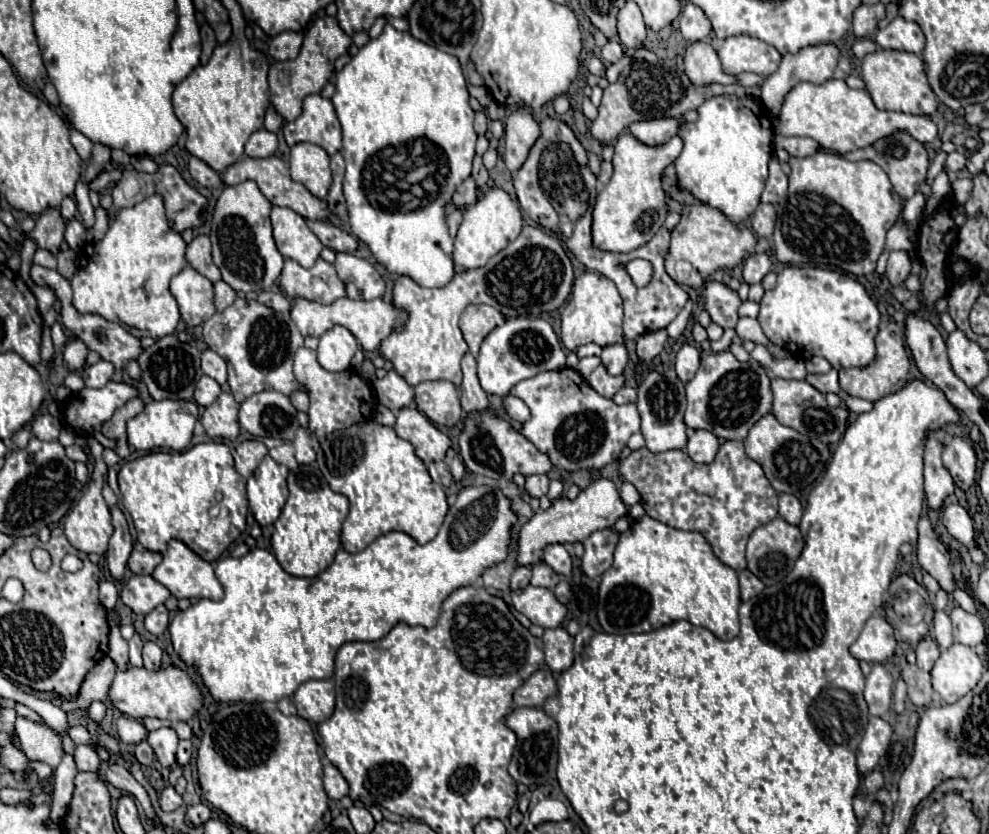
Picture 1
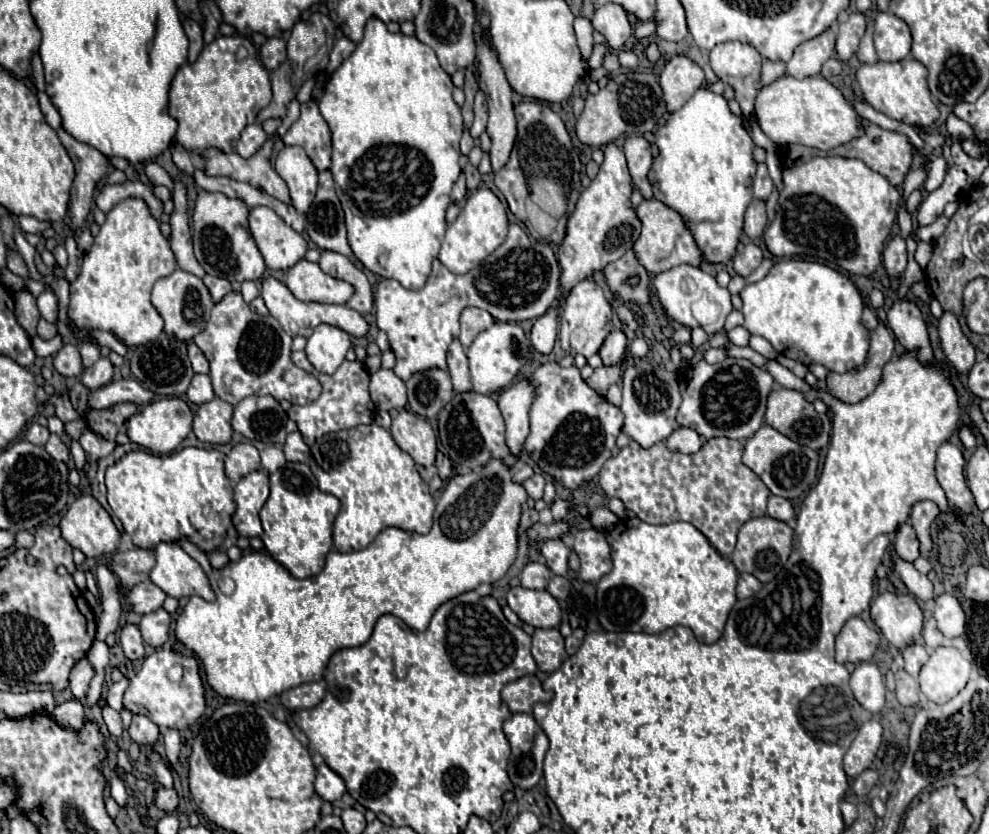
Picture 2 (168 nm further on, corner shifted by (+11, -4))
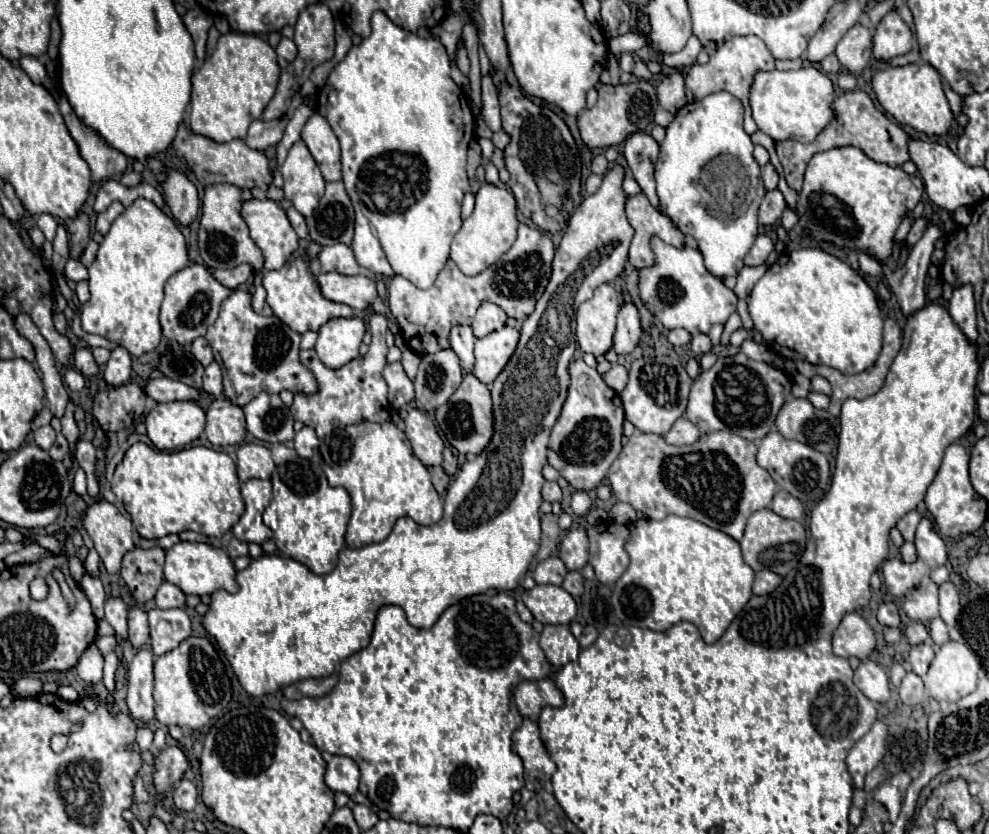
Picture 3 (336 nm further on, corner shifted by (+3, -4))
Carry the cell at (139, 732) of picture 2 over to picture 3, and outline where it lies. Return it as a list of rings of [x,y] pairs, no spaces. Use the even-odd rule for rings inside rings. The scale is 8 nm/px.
[[[141,648],[127,668],[127,706],[133,718],[149,722],[153,712],[153,654],[149,648]]]

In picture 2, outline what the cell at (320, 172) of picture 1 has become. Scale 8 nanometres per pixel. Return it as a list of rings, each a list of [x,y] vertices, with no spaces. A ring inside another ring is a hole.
[[[285,146],[275,160],[277,174],[287,182],[293,206],[305,214],[317,192],[317,168],[299,146]]]

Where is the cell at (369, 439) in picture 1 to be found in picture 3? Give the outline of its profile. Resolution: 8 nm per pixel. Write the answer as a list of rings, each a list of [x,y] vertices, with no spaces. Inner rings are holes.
[[[361,422],[345,428],[335,428],[329,438],[321,442],[321,456],[323,456],[323,472],[331,486],[343,486],[353,504],[353,514],[347,526],[347,546],[349,548],[363,548],[373,542],[383,542],[389,532],[393,530],[393,524],[401,516],[411,516],[417,524],[435,524],[443,516],[443,502],[437,494],[437,490],[431,484],[431,476],[427,468],[417,460],[417,456],[411,450],[411,444],[407,436],[393,424],[393,422]]]

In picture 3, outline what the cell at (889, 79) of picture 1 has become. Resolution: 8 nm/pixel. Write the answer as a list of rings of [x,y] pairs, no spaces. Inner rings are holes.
[[[907,64],[899,68],[885,68],[875,72],[871,82],[879,104],[885,112],[889,112],[901,126],[911,126],[927,136],[947,134],[955,116],[949,108],[949,102],[943,94],[943,84],[939,72],[931,64]]]

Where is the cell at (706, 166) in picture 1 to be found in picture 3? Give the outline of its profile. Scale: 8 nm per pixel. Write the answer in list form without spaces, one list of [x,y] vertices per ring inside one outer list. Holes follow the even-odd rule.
[[[717,92],[703,100],[685,104],[675,120],[667,126],[667,136],[661,142],[661,154],[655,164],[657,194],[661,198],[663,212],[677,224],[683,234],[691,234],[705,258],[707,270],[717,276],[737,276],[741,272],[743,258],[757,238],[757,204],[765,196],[759,164],[753,158],[753,142],[743,130],[743,106],[729,92]]]

